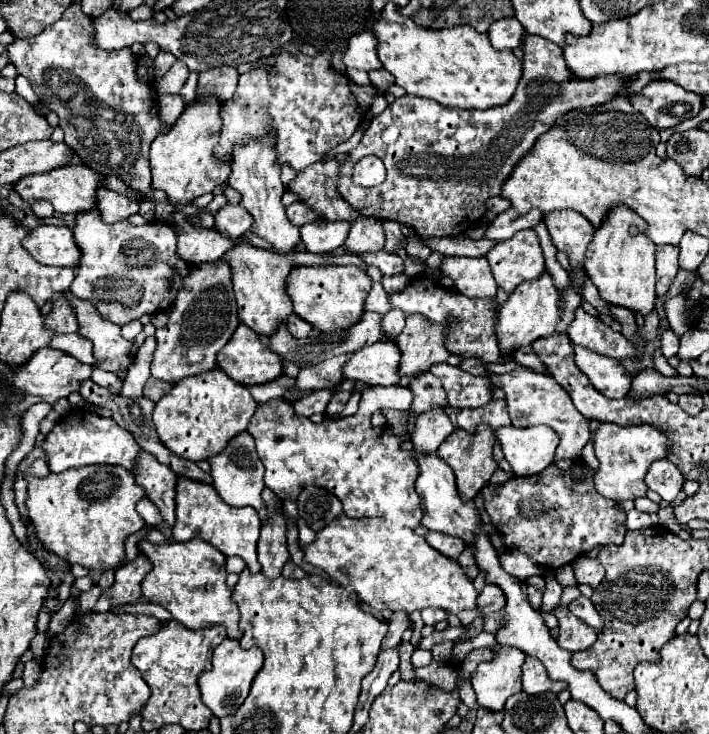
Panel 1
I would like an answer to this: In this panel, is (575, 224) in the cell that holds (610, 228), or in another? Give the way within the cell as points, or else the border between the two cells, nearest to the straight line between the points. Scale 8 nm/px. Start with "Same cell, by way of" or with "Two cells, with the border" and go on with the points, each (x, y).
Two cells, with the border (588, 278), (587, 272), (584, 268), (584, 260), (587, 247), (589, 246), (591, 239), (593, 238), (595, 228)

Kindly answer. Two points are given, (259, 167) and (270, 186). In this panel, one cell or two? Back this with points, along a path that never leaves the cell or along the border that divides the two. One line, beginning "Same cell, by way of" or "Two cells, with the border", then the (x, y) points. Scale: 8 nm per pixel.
Same cell, by way of (271, 178)

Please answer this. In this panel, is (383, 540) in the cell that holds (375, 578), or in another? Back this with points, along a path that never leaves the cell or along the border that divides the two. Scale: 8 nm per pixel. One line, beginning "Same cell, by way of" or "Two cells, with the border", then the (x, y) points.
Same cell, by way of (383, 558)

